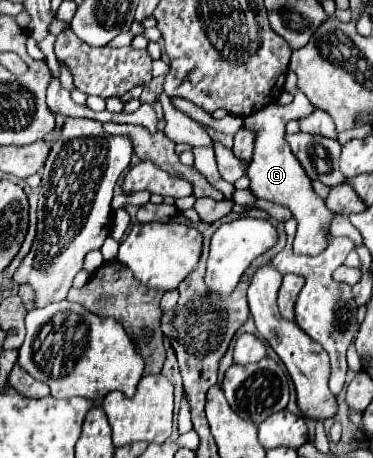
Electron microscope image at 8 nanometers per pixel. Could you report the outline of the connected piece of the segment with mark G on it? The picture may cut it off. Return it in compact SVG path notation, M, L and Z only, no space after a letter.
M303 91L295 93L293 103L289 105L279 105L279 103L269 103L267 107L259 109L255 115L245 117L243 127L255 133L255 145L253 145L253 165L247 169L249 177L249 189L257 199L267 199L279 205L285 205L291 209L293 217L299 221L297 235L293 241L293 251L297 255L319 255L327 247L327 233L329 233L329 223L333 219L333 213L325 207L323 199L315 195L311 187L311 179L303 171L299 161L293 161L289 143L285 141L285 125L289 121L299 121L307 115L311 115L313 105L311 101L303 95Z

